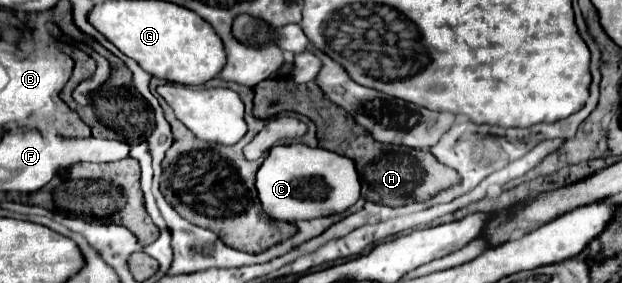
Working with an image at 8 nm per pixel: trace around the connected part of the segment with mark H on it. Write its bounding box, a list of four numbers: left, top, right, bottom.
[280,79,458,207]

